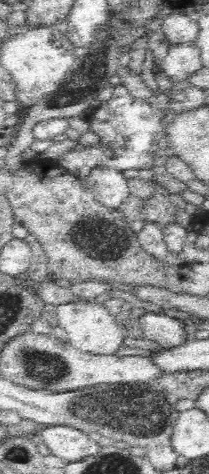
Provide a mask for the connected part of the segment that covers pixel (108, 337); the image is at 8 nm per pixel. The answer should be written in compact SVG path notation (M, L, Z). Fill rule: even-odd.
M62 304L56 306L56 313L59 326L67 333L69 344L92 355L114 355L127 335L126 328L115 321L103 304Z

